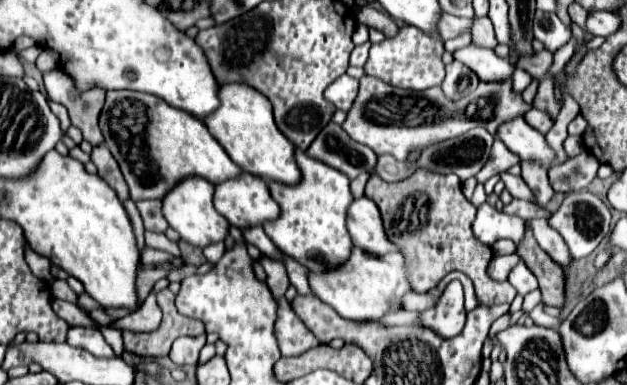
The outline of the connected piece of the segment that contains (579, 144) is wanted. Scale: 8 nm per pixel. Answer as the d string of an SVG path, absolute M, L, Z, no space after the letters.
M567 137L563 147L565 147L565 153L569 157L575 157L575 155L579 155L583 151L583 141L581 141L581 137Z

